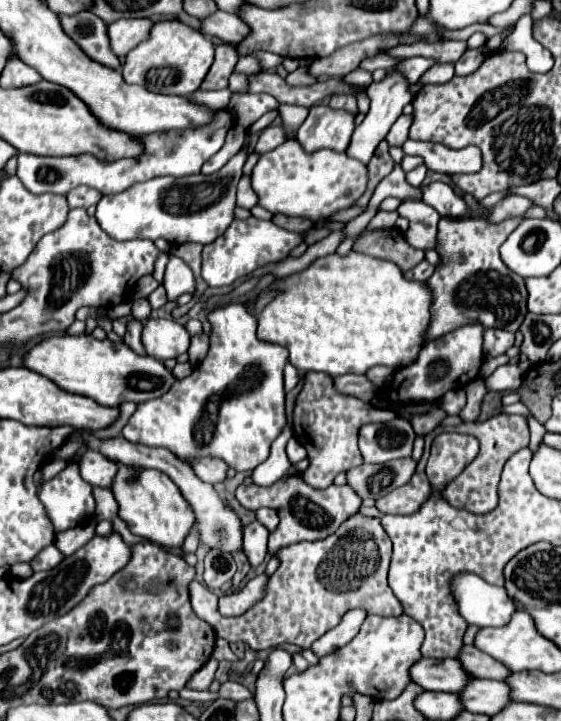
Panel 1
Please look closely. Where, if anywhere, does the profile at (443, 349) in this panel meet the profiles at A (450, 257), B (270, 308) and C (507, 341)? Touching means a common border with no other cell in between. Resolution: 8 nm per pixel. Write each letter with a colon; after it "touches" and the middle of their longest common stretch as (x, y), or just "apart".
A: touches (457, 328)
B: touches (415, 359)
C: touches (482, 343)

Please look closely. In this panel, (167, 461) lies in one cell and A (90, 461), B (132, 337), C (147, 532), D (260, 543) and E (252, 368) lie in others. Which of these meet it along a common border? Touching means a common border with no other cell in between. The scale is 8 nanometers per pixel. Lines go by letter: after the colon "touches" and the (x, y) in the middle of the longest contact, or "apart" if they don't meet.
A: touches (103, 455)
B: apart
C: touches (177, 486)
D: touches (241, 539)
E: touches (154, 447)

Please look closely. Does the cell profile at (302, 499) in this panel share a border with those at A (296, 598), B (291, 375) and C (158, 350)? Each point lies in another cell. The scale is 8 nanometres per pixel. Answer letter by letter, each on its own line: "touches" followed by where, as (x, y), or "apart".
A: touches (317, 539)
B: apart
C: apart

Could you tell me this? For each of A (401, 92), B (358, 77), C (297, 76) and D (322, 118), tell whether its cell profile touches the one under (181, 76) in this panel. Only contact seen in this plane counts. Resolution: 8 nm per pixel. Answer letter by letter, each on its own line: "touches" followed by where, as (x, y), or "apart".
A: apart
B: apart
C: apart
D: apart

